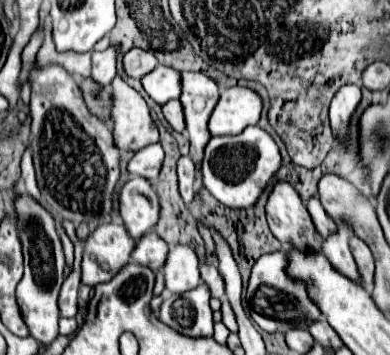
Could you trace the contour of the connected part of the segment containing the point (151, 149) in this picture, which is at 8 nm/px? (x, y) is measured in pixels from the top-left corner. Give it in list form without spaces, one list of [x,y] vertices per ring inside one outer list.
[[[160,143],[148,145],[130,159],[128,171],[130,175],[140,175],[140,177],[146,177],[148,181],[154,181],[158,179],[158,171],[162,169],[162,159],[164,159],[162,145]]]

